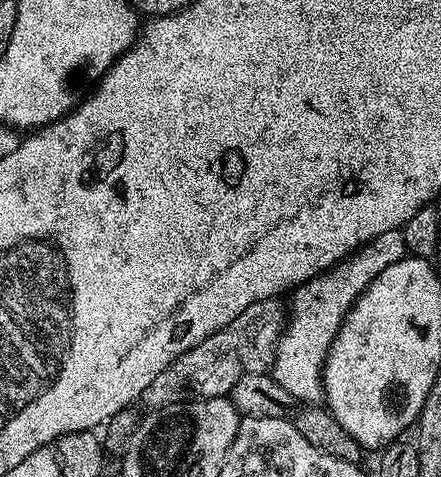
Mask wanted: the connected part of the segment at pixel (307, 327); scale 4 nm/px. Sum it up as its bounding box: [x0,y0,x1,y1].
[270,228,408,406]

